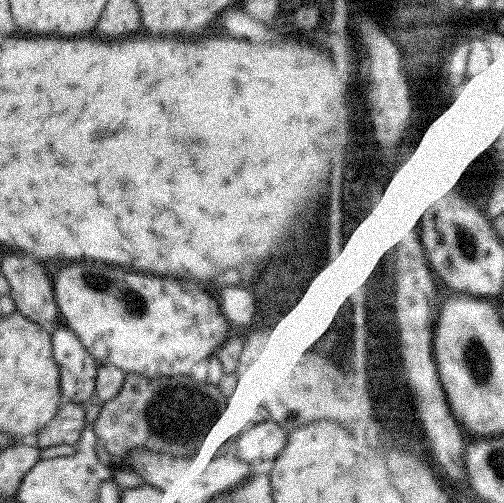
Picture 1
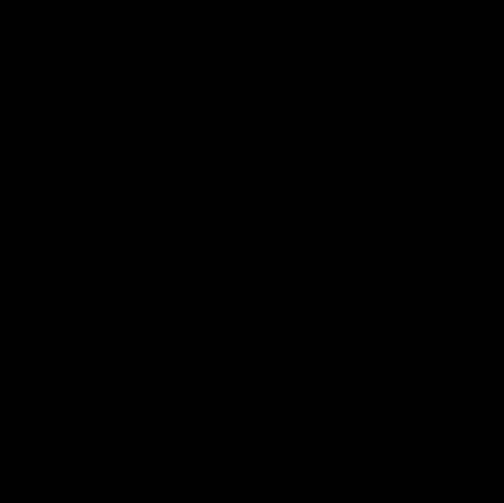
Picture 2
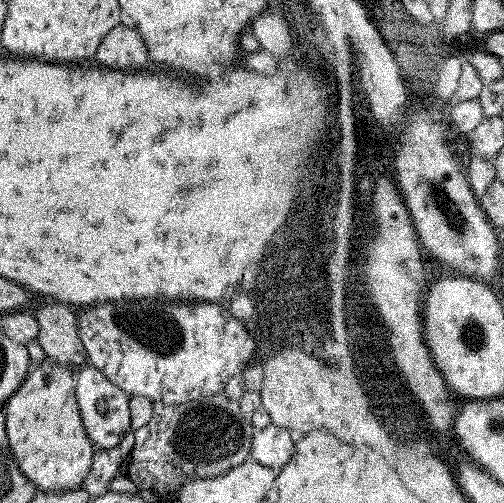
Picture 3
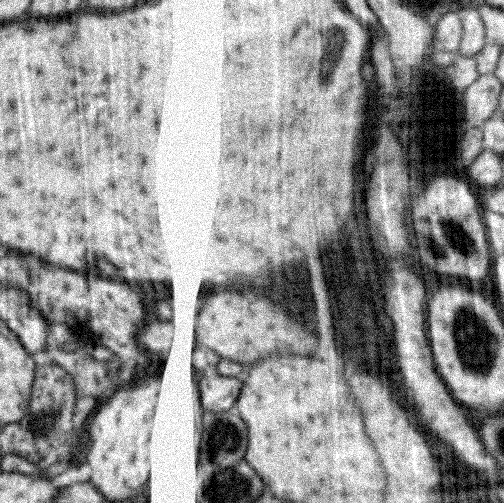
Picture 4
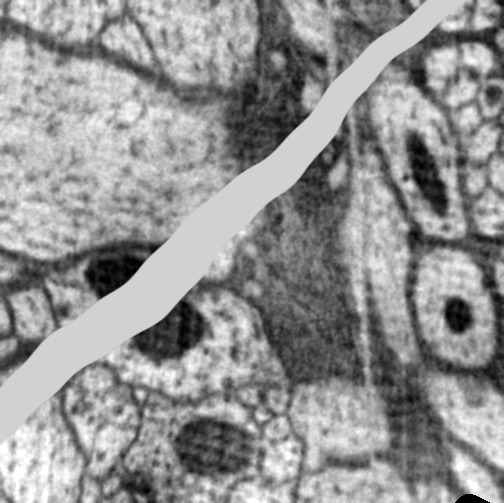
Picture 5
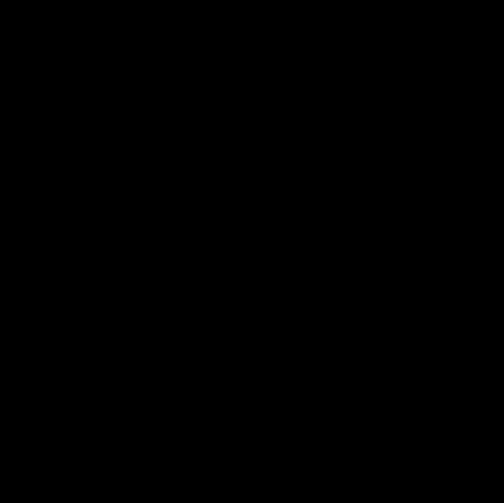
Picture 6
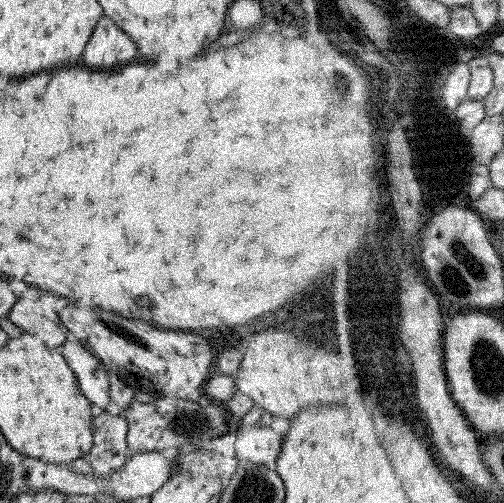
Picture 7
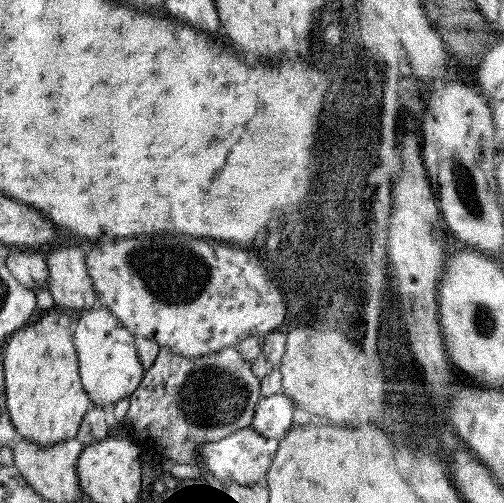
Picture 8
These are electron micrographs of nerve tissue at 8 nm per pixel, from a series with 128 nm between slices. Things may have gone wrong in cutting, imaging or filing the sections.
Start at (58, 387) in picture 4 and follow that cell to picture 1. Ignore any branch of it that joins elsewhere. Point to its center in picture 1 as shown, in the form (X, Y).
(64, 430)

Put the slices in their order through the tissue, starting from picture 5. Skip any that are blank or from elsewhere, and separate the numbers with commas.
5, 8, 3, 1, 7, 4

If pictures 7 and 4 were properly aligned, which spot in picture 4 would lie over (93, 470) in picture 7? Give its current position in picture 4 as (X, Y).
(30, 436)

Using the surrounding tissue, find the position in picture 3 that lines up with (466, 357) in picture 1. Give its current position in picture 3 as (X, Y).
(467, 345)

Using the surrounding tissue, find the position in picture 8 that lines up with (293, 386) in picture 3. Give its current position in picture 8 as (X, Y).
(311, 355)

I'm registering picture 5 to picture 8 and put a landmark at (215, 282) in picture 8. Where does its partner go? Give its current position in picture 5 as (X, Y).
(207, 330)

